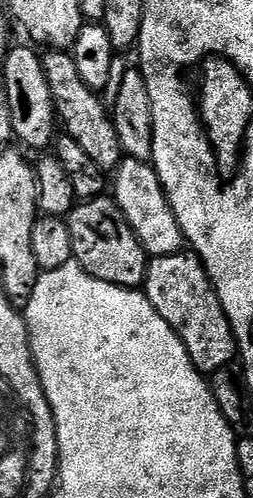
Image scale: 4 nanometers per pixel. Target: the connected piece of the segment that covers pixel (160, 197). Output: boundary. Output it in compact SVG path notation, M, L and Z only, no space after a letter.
M125 158L117 165L112 175L111 194L121 210L121 215L141 241L141 246L150 259L182 253L186 245L185 233L179 228L179 220L175 220L175 212L167 200L165 189L154 166L149 162Z

